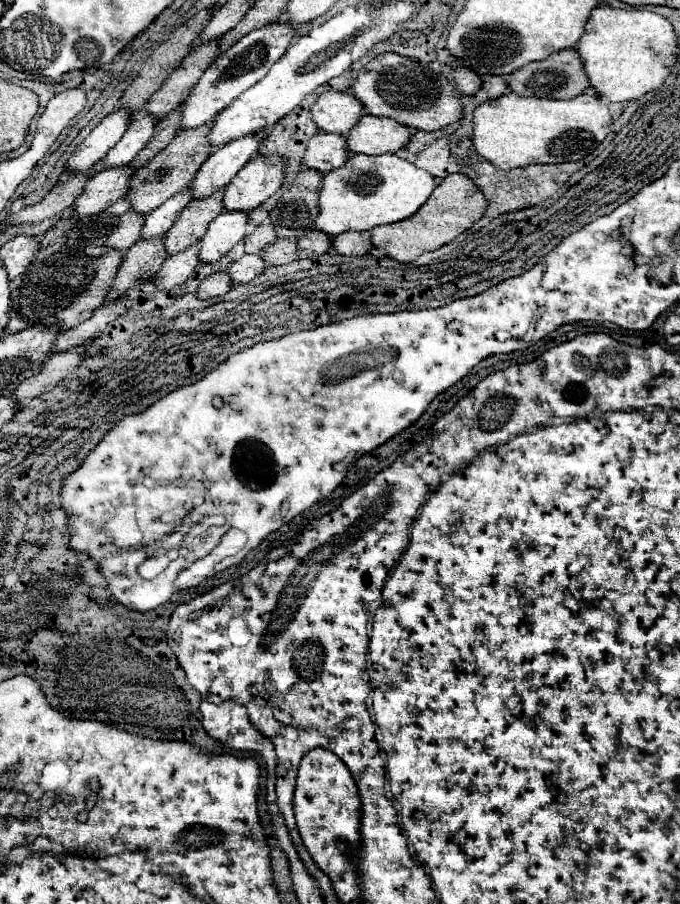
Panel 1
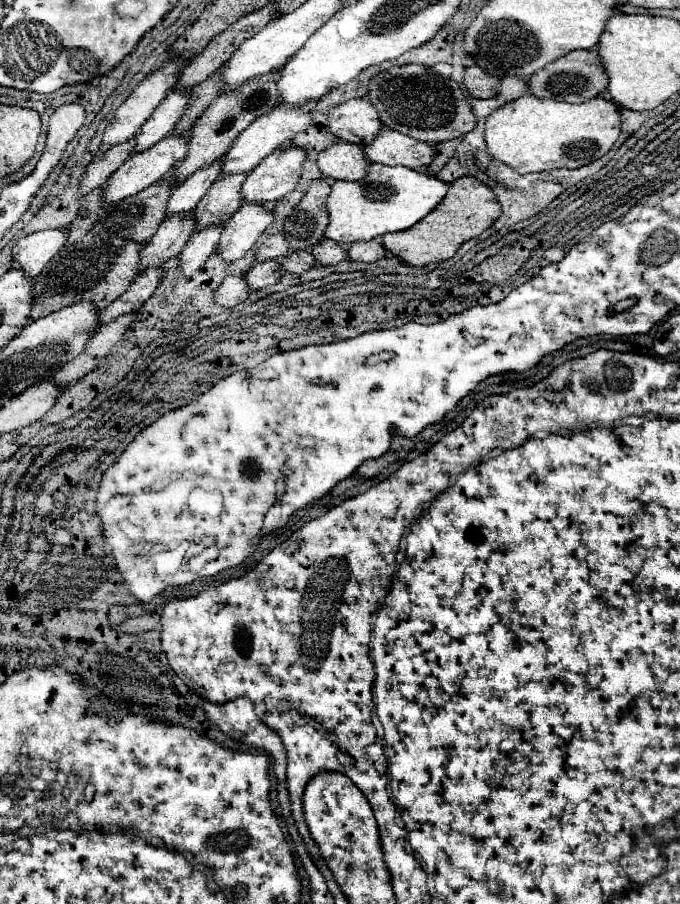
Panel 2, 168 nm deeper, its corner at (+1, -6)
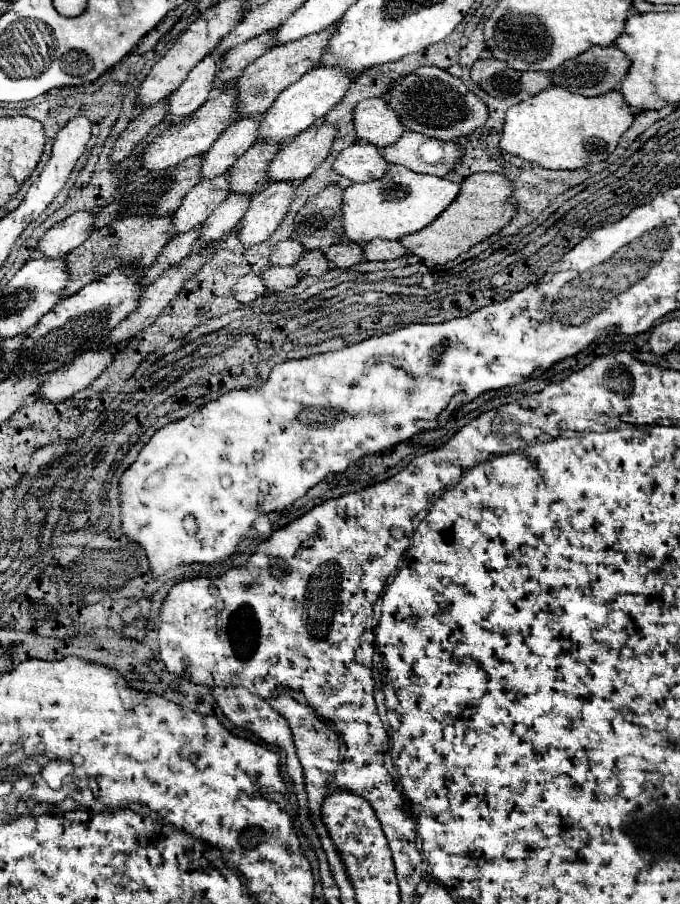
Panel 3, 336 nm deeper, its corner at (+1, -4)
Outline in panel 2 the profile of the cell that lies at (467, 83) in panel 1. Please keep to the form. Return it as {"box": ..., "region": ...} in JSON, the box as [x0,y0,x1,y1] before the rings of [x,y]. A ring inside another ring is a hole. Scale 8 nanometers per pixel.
{"box":[463,67,501,99],"region":[[[467,67],[465,75],[463,75],[463,83],[467,87],[467,91],[473,97],[479,99],[487,99],[487,97],[495,97],[499,91],[499,83],[501,79],[495,75],[489,75],[487,71],[483,71],[481,67]]]}

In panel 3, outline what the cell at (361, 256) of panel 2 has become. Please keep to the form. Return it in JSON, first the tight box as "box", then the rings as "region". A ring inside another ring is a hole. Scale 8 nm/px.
{"box":[363,241,407,261],"region":[[[369,241],[363,247],[363,255],[367,261],[391,261],[399,259],[407,253],[399,241]]]}

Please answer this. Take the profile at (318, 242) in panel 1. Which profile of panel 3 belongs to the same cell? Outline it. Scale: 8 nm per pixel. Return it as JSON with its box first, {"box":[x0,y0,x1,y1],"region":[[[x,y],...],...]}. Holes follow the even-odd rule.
{"box":[325,241,363,269],"region":[[[339,241],[335,245],[331,245],[325,253],[325,257],[329,259],[329,263],[333,267],[339,267],[339,269],[349,269],[357,263],[363,261],[363,247],[361,245],[355,245],[351,241]]]}

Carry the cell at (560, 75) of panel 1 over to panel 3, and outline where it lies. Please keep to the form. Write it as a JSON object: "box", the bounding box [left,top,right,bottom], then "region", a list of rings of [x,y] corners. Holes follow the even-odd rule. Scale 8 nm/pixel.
{"box":[551,47,629,97],"region":[[[591,47],[589,51],[581,53],[579,57],[565,61],[561,67],[551,71],[551,81],[555,87],[563,87],[571,93],[579,93],[585,97],[603,95],[611,89],[617,89],[629,69],[629,59],[617,47]]]}

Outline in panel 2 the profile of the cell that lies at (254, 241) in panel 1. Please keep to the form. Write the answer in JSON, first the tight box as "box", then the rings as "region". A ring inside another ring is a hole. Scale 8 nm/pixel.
{"box":[257,235,291,261],"region":[[[269,235],[261,247],[257,249],[257,261],[269,261],[269,259],[281,259],[291,253],[291,247],[283,235]]]}

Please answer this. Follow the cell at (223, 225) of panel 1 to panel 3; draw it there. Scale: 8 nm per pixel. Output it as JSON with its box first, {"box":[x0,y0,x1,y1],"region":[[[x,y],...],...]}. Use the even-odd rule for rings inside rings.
{"box":[235,183,297,247],"region":[[[269,183],[263,191],[251,197],[249,209],[235,231],[245,247],[263,243],[277,229],[295,197],[295,187],[297,185],[293,183]]]}

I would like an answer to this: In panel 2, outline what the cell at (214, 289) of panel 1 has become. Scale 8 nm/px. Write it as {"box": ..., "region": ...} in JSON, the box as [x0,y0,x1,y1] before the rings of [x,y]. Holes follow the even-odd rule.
{"box":[215,275,249,307],"region":[[[231,275],[231,277],[225,277],[223,285],[215,291],[215,295],[217,295],[215,301],[219,305],[235,307],[249,297],[249,287],[247,287],[247,281],[243,279],[243,275]]]}

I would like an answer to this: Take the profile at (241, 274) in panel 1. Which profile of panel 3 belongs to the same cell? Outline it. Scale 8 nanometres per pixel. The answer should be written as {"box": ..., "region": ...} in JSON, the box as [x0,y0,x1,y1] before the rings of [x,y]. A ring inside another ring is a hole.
{"box":[261,267,301,291],"region":[[[269,267],[261,273],[261,279],[269,291],[285,291],[301,279],[301,273],[295,267]]]}

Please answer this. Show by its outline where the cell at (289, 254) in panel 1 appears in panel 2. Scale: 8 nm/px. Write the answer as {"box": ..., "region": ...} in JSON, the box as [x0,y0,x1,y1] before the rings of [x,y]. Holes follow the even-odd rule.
{"box":[281,251,317,273],"region":[[[293,251],[285,257],[285,261],[281,263],[281,269],[283,271],[293,271],[293,273],[303,273],[303,271],[309,271],[311,267],[315,267],[317,261],[311,253],[307,251]]]}

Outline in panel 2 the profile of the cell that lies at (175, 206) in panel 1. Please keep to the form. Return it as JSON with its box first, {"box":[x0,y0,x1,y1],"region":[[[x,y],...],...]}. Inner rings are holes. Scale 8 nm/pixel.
{"box":[167,159,219,215],"region":[[[215,159],[215,163],[209,163],[209,167],[201,167],[199,171],[189,175],[183,183],[179,183],[179,187],[173,189],[167,213],[175,215],[193,211],[199,199],[209,191],[211,183],[215,183],[217,177],[219,177],[219,159]]]}

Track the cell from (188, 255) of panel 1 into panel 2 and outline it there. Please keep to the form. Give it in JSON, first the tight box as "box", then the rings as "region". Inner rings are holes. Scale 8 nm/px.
{"box":[179,221,225,275],"region":[[[225,221],[215,227],[205,227],[203,231],[195,231],[189,237],[183,253],[179,255],[179,267],[185,275],[193,275],[203,267],[207,257],[215,251],[223,227],[225,227]]]}

